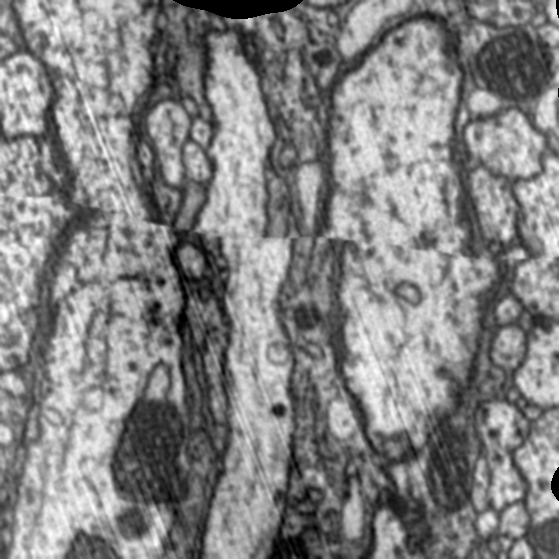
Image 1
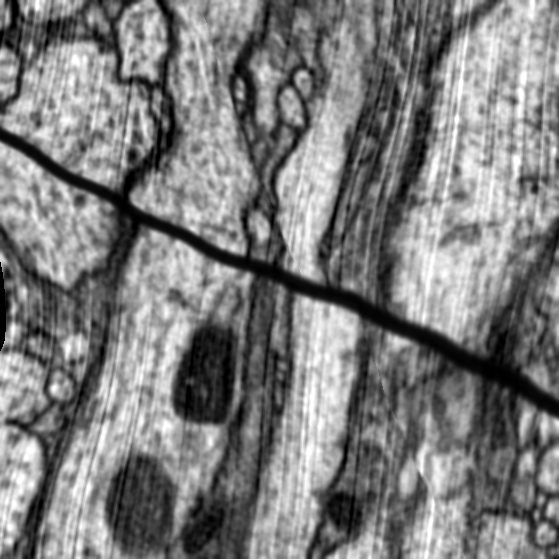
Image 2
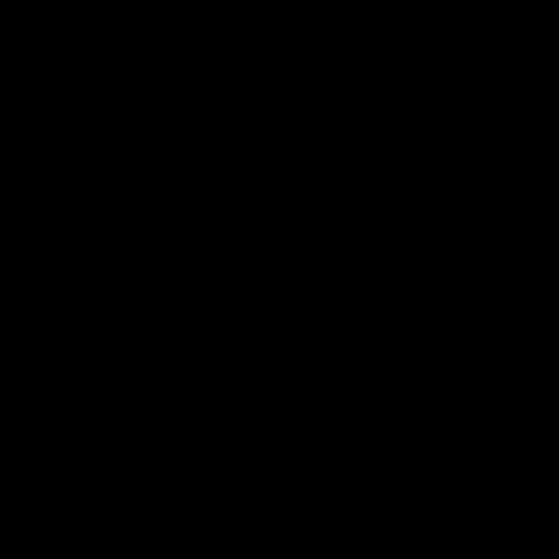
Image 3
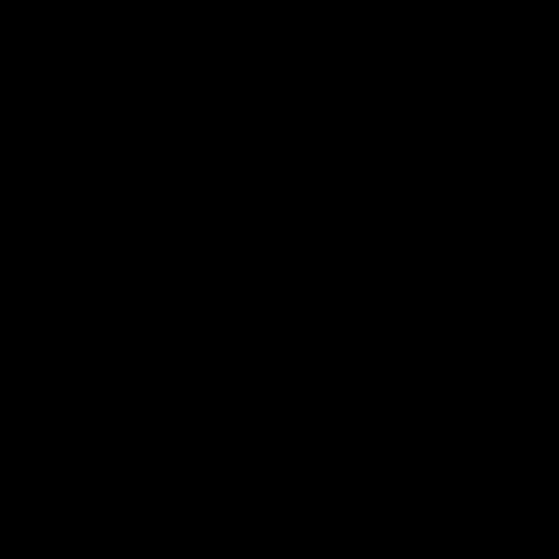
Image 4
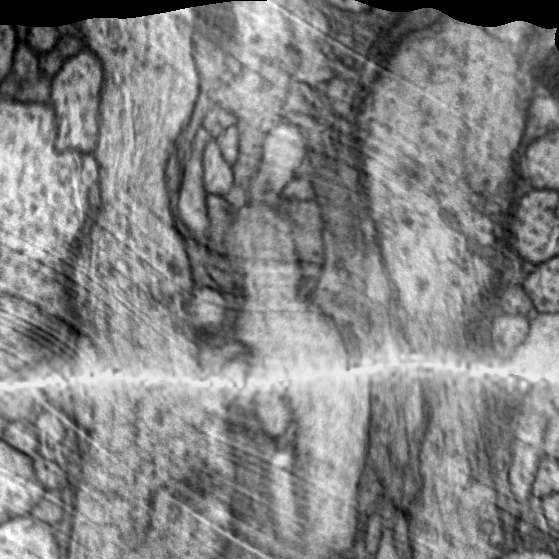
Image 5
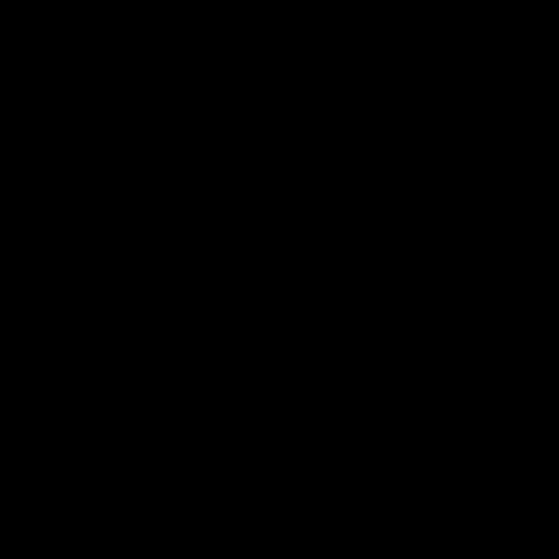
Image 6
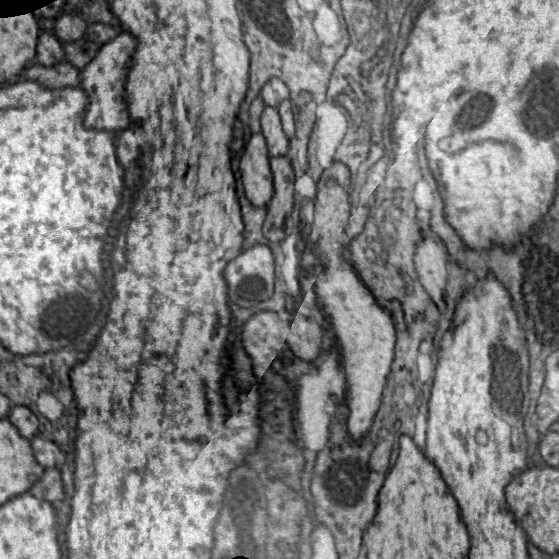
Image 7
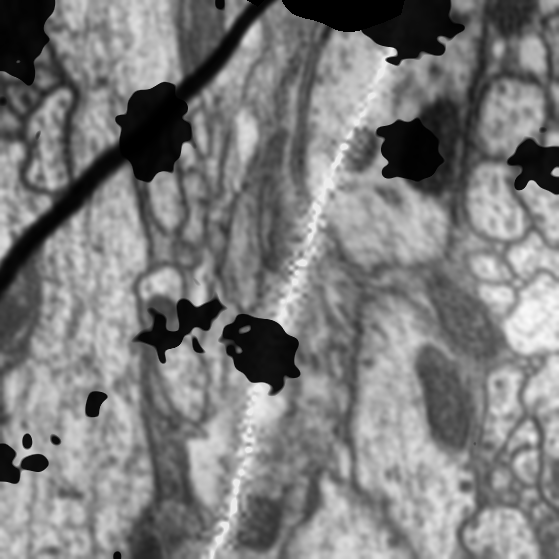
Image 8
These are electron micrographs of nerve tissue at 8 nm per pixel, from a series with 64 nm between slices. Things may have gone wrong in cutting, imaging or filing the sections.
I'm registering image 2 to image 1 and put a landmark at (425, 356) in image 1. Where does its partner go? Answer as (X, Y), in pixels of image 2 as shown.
(471, 301)

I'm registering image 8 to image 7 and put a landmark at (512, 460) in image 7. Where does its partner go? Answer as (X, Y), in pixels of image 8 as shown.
(463, 500)

